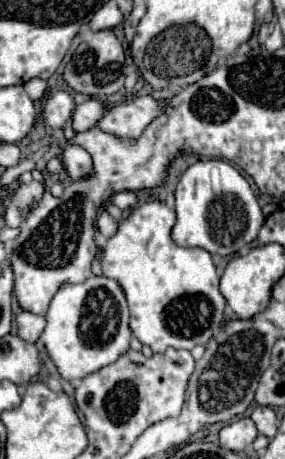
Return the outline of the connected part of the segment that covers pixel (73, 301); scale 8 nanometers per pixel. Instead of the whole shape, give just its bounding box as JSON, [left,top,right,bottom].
[41,275,131,379]

